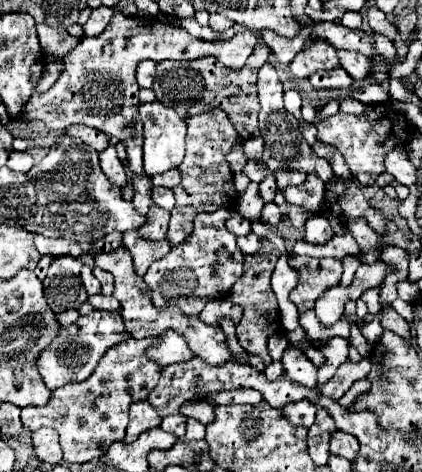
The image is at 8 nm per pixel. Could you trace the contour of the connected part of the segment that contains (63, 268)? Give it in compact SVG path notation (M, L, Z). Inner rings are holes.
M59 257L51 263L49 273L43 281L45 285L45 299L49 307L57 313L65 309L79 309L87 301L85 287L81 285L79 271L81 261L75 257Z

